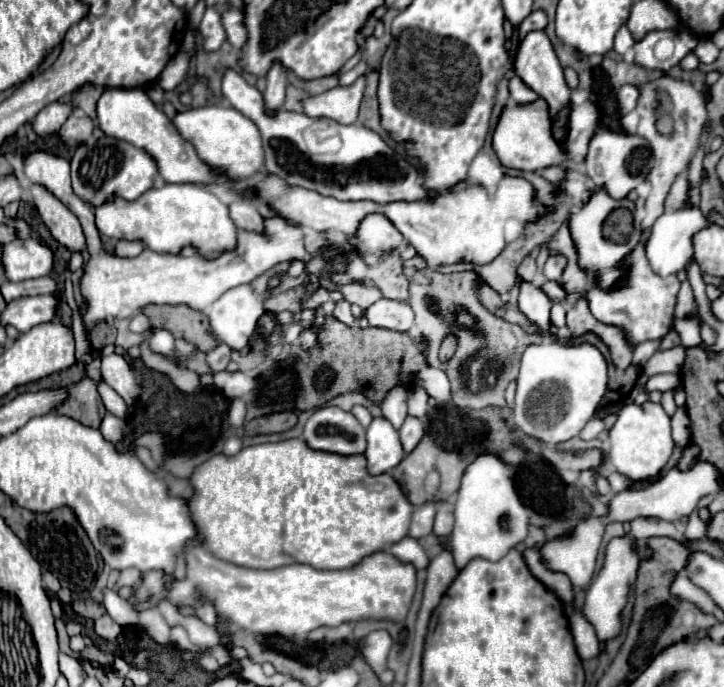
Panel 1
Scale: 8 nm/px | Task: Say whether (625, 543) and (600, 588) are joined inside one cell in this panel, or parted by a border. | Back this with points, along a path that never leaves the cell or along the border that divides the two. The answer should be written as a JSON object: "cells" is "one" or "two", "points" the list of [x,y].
{"cells":"one","points":[[617,566]]}

